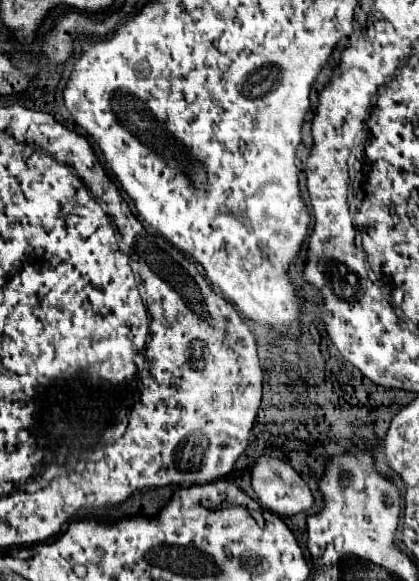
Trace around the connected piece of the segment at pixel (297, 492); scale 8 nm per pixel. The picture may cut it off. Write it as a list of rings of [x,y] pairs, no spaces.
[[[276,458],[258,460],[252,470],[252,488],[260,504],[280,516],[308,512],[314,506],[314,496],[302,476]]]

